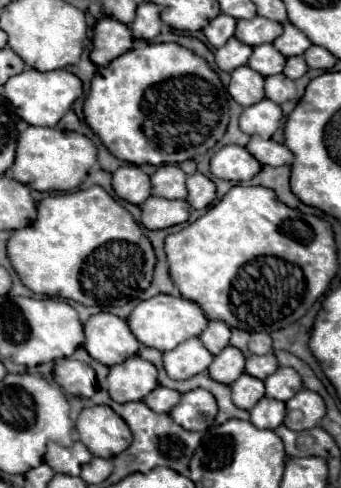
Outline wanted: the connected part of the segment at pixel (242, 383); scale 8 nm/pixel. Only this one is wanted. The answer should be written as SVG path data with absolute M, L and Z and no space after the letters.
M242 373L232 385L232 401L240 409L252 409L264 397L264 383L248 373Z

